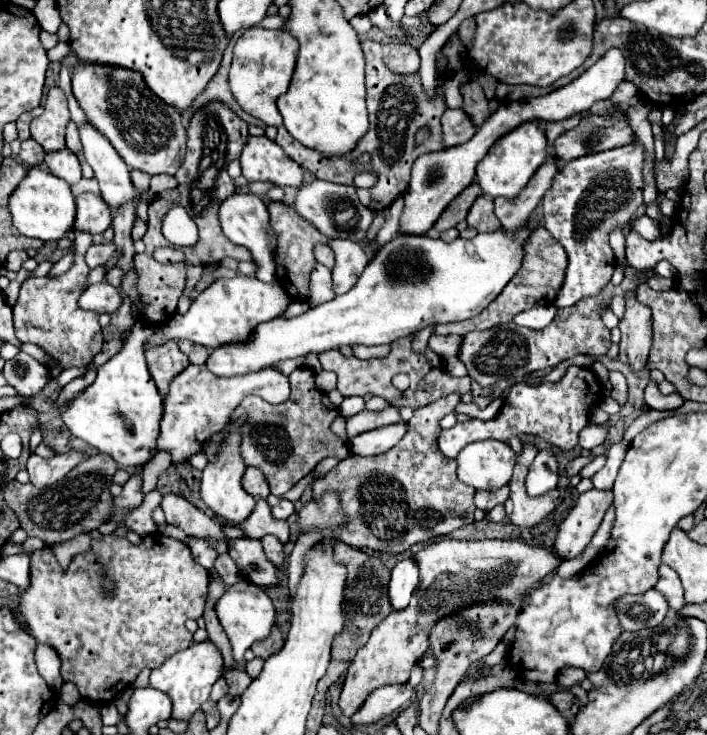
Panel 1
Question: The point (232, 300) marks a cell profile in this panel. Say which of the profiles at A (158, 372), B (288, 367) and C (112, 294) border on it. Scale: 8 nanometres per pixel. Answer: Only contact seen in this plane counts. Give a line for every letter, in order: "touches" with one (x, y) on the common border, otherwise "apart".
A: touches (159, 343)
B: apart
C: apart

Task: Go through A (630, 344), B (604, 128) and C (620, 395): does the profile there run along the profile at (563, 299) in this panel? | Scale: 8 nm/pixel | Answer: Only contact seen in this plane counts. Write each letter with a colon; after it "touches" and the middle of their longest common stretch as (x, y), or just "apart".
A: apart
B: touches (598, 152)
C: apart

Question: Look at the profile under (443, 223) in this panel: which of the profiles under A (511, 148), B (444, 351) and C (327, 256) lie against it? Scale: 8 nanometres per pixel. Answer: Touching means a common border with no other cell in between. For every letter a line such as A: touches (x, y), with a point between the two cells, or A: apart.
A: touches (479, 186)
B: apart
C: apart

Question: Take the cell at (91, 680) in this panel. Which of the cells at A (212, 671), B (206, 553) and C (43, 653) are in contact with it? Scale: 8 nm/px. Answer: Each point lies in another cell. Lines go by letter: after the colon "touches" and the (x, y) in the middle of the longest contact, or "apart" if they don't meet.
A: touches (172, 655)
B: touches (200, 563)
C: touches (58, 655)

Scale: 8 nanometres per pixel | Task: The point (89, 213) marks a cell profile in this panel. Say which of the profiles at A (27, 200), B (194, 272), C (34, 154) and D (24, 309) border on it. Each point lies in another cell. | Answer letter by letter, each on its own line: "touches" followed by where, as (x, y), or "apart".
A: touches (74, 214)
B: apart
C: apart
D: touches (82, 231)

